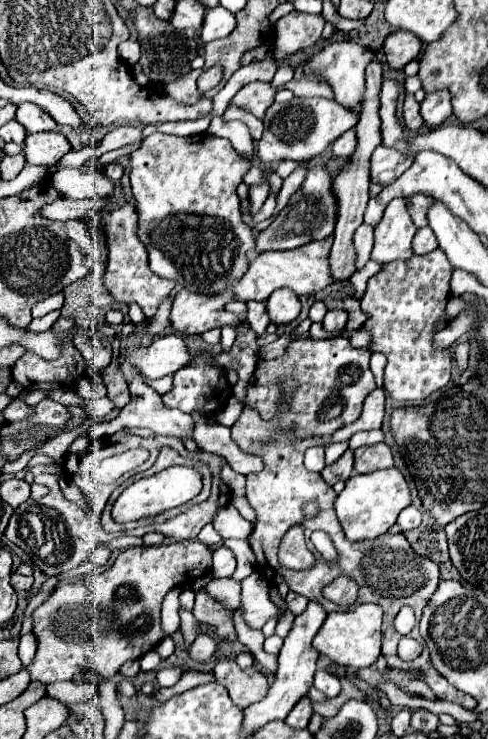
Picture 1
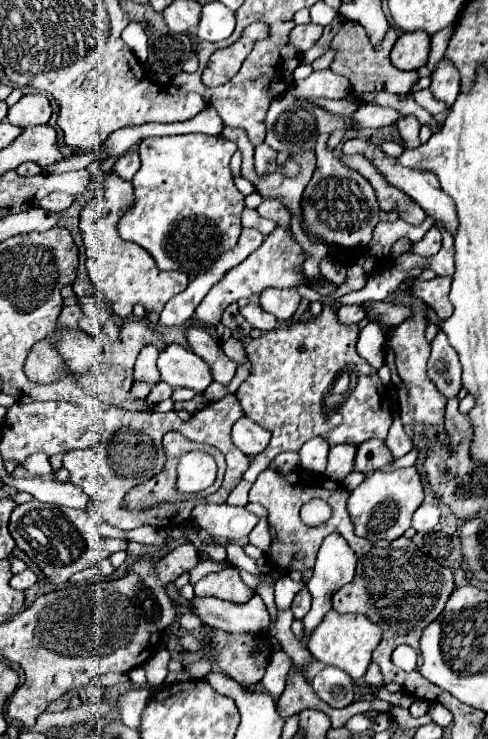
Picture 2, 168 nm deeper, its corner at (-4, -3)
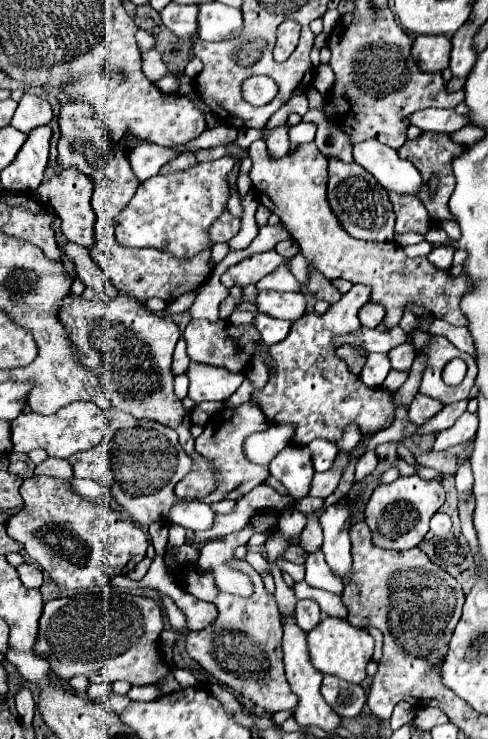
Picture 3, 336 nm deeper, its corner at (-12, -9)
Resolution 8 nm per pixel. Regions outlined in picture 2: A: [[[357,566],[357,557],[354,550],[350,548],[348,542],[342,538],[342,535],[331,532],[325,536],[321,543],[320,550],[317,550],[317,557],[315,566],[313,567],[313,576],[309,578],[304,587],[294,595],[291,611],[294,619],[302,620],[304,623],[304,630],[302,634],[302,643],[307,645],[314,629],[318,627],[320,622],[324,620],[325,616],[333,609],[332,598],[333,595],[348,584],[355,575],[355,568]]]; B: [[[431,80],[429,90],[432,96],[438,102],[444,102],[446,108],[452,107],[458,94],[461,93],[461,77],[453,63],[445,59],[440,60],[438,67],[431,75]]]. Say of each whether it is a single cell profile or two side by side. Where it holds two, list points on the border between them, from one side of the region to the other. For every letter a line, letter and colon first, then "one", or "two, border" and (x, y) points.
A: two, border (306, 584), (310, 595), (310, 608), (302, 620)
B: one

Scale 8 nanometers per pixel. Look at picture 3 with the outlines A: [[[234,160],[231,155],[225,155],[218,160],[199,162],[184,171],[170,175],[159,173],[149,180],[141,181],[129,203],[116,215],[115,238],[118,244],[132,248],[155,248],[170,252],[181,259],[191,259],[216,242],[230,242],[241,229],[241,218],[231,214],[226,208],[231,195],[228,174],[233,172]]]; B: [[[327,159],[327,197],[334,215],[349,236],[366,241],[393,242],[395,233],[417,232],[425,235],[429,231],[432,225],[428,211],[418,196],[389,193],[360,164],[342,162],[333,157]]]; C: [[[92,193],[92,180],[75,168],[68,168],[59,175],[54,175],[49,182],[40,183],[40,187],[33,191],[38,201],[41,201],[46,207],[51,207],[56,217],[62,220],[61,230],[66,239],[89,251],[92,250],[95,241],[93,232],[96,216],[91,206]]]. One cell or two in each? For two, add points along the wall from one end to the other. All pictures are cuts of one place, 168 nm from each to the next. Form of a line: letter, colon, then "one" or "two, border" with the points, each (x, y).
A: two, border (225, 207), (207, 231), (211, 244)
B: two, border (389, 193), (388, 198), (394, 212), (395, 232)
C: one

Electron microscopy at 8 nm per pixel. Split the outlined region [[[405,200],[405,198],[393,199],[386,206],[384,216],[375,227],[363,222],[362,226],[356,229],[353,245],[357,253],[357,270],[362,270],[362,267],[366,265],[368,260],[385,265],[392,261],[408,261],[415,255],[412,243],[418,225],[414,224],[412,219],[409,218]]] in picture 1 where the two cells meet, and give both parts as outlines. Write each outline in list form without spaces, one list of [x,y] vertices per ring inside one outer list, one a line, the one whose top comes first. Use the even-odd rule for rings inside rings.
[[[405,198],[393,199],[384,216],[375,225],[371,260],[385,265],[392,261],[408,261],[414,256],[413,237],[418,225],[409,218]]]
[[[363,222],[354,233],[353,245],[357,253],[357,270],[362,270],[367,261],[371,260],[374,248],[374,230],[375,227]]]

